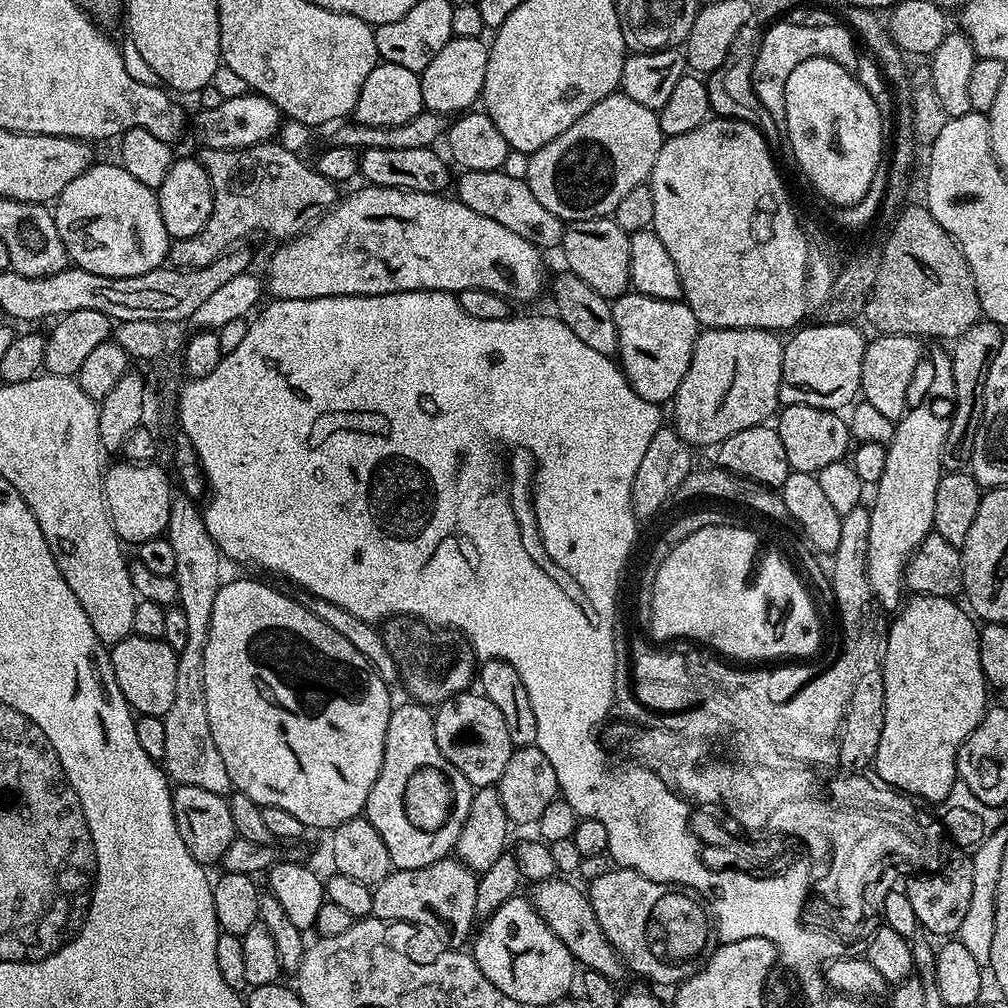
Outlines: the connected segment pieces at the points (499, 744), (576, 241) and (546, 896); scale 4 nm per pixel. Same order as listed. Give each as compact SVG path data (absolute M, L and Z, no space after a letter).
M476 690L460 692L438 705L432 721L438 750L446 762L453 764L471 782L473 789L499 785L502 770L506 770L506 762L510 762L514 749L502 713L490 698Z
M599 216L571 221L565 227L560 243L567 271L572 272L590 290L598 290L608 301L623 296L630 288L630 235L616 224L615 219Z
M568 878L535 881L531 885L532 893L530 893L532 906L548 923L550 930L554 930L558 938L562 938L566 950L570 950L577 965L590 972L606 974L606 978L620 982L624 972L626 973L626 965L606 938L606 934L602 934L602 926L598 926L598 918L594 914L594 906L588 900L587 891L583 887L575 888L572 883L573 881Z

